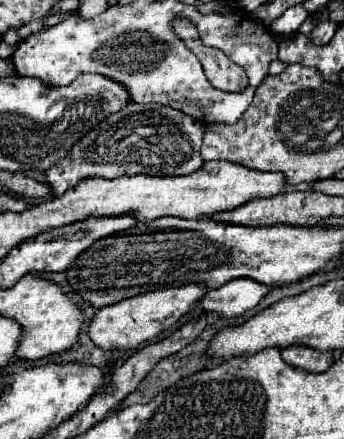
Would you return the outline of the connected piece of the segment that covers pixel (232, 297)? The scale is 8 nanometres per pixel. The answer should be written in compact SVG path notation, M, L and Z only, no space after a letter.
M235 279L217 289L211 289L201 299L201 307L205 311L217 311L225 317L235 317L253 309L267 293L267 285L255 283L253 279Z

